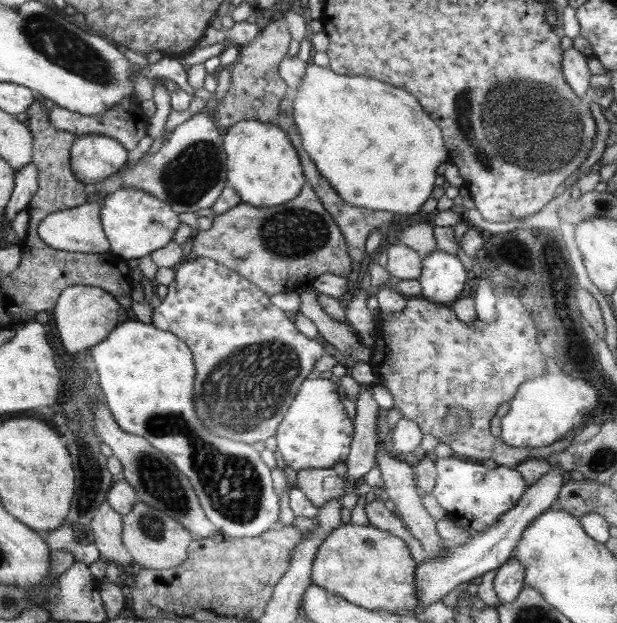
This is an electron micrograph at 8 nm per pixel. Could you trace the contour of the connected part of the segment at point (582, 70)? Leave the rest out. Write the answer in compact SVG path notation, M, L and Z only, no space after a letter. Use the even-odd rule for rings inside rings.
M575 47L563 52L561 70L570 88L583 100L587 100L587 90L591 79L587 57Z

